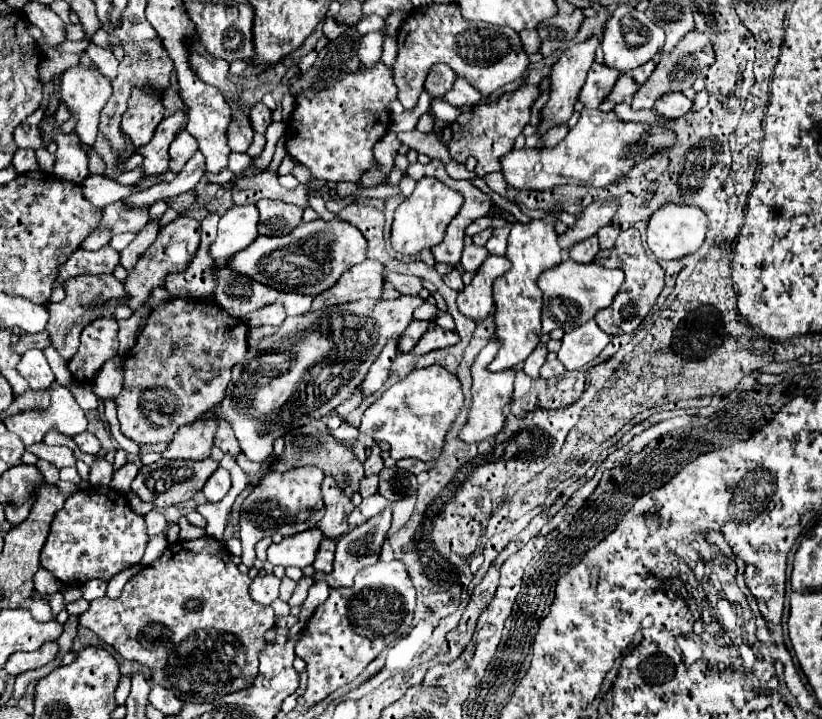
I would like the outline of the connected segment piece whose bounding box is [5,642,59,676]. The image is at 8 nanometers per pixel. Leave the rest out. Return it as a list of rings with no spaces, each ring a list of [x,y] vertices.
[[[49,642],[49,644],[45,644],[45,648],[39,648],[37,652],[15,652],[7,660],[5,670],[7,670],[7,674],[17,676],[17,674],[23,674],[23,672],[29,672],[29,670],[43,668],[45,664],[53,662],[57,656],[59,656],[59,644]]]

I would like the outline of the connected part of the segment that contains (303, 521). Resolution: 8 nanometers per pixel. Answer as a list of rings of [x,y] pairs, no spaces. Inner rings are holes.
[[[305,466],[305,468],[293,468],[285,474],[271,472],[255,486],[255,490],[247,496],[247,500],[243,502],[243,508],[241,508],[239,536],[241,536],[241,544],[243,544],[241,560],[245,566],[249,566],[249,568],[255,566],[255,544],[261,538],[273,536],[275,532],[279,532],[283,536],[293,536],[297,532],[305,532],[305,530],[311,530],[317,526],[317,522],[321,520],[321,516],[325,512],[323,492],[321,492],[323,478],[325,478],[325,474],[319,468]]]

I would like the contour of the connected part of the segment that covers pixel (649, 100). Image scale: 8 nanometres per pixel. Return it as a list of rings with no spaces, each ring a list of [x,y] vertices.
[[[697,30],[689,32],[689,36],[685,36],[685,40],[681,40],[681,44],[677,44],[677,48],[673,48],[673,52],[669,52],[669,54],[661,52],[661,62],[657,64],[657,68],[649,76],[649,80],[645,84],[641,84],[639,90],[635,92],[631,108],[633,110],[643,110],[643,108],[651,110],[655,106],[655,102],[659,98],[663,98],[667,92],[683,92],[687,88],[691,88],[695,78],[699,76],[699,70],[703,66],[709,66],[713,60],[715,60],[715,56],[713,56],[709,40],[705,40],[705,36],[701,36],[701,32],[697,32]]]

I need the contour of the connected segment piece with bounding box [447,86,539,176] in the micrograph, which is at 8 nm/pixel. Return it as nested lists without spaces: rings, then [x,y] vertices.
[[[525,86],[515,92],[503,94],[497,104],[473,106],[467,112],[463,112],[457,118],[457,122],[451,124],[453,138],[447,144],[451,158],[455,158],[457,162],[465,162],[469,156],[473,156],[477,160],[477,166],[475,166],[477,176],[485,176],[489,172],[501,170],[497,160],[501,156],[505,156],[505,152],[513,150],[517,136],[523,132],[523,126],[529,122],[529,110],[531,110],[531,104],[537,96],[539,96],[537,86]]]

